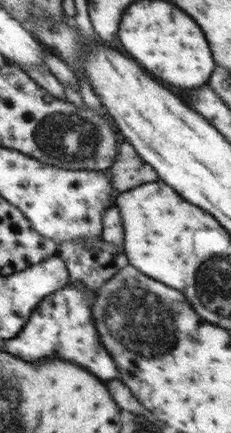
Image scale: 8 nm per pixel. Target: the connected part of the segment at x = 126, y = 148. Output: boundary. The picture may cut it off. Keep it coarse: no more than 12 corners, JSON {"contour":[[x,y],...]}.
{"contour":[[132,143],[109,172],[119,192],[160,181]]}

